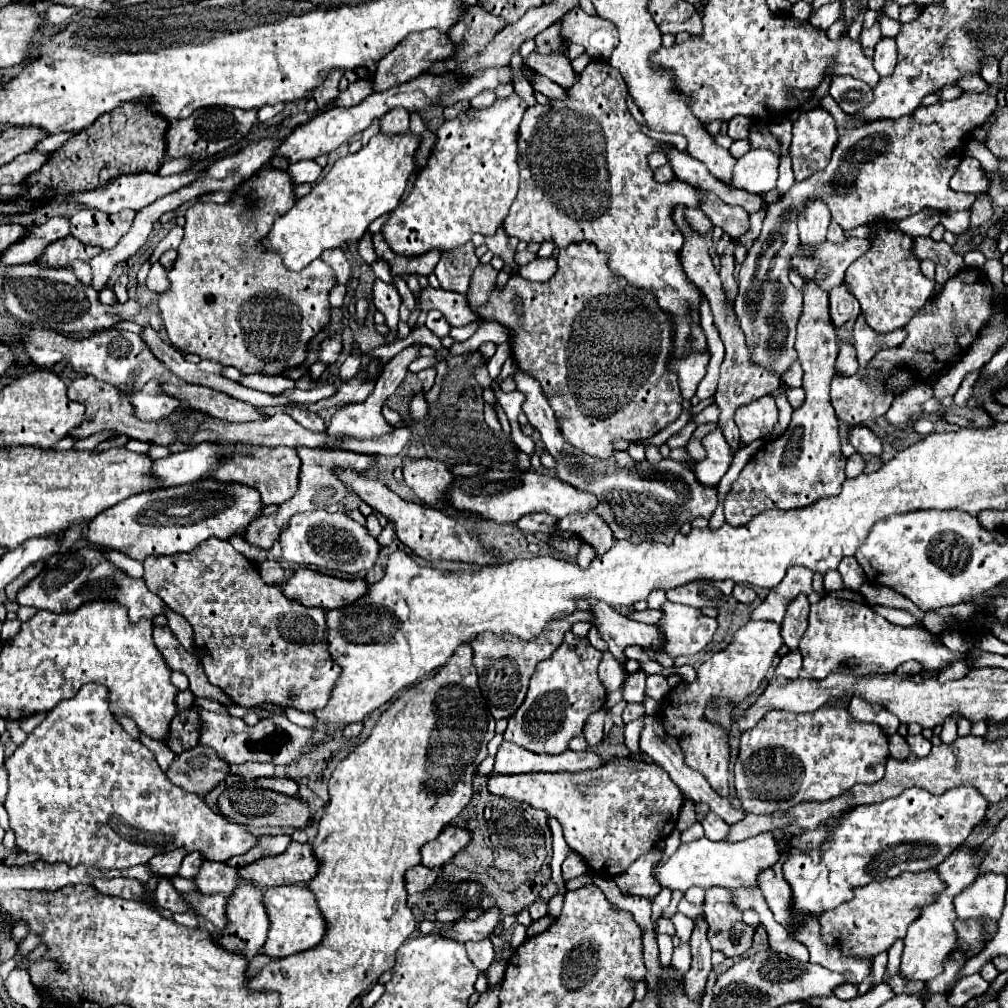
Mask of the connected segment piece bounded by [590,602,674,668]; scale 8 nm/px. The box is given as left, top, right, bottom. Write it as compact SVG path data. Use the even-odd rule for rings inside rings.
M590 602L590 614L592 626L598 630L600 638L608 644L608 650L616 658L624 656L626 646L650 646L658 652L660 656L658 662L662 666L674 667L674 660L670 660L662 650L666 638L662 638L662 632L656 630L654 626L628 620L626 616L618 614L612 606L606 606L604 602Z

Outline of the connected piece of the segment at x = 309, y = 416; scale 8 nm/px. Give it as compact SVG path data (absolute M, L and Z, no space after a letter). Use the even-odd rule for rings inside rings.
M292 408L288 414L290 414L300 426L304 426L304 428L308 428L308 430L314 430L314 432L318 432L318 430L326 430L322 418L320 418L318 414L314 414L314 412L300 410L300 408Z

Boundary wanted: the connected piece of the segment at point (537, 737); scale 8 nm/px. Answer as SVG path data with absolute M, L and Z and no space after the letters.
M566 632L560 648L536 666L526 700L508 720L504 740L536 754L564 752L570 740L582 732L586 718L606 704L606 690L596 672L600 658L602 652L590 646L588 638L578 638L572 632Z

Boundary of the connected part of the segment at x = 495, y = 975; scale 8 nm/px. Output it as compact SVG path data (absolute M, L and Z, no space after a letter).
M494 962L488 970L486 970L486 980L488 980L488 988L496 988L502 982L502 974L506 970L504 962Z

